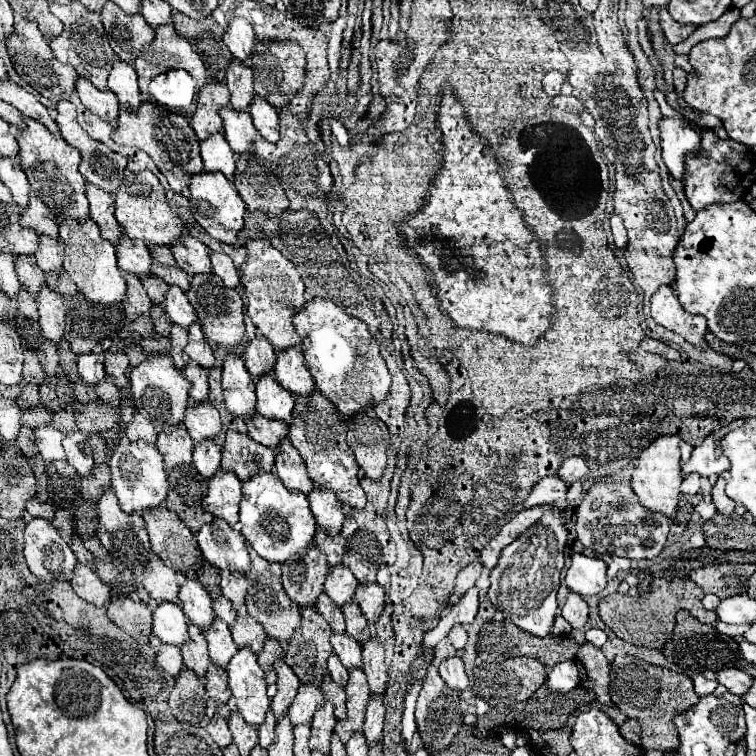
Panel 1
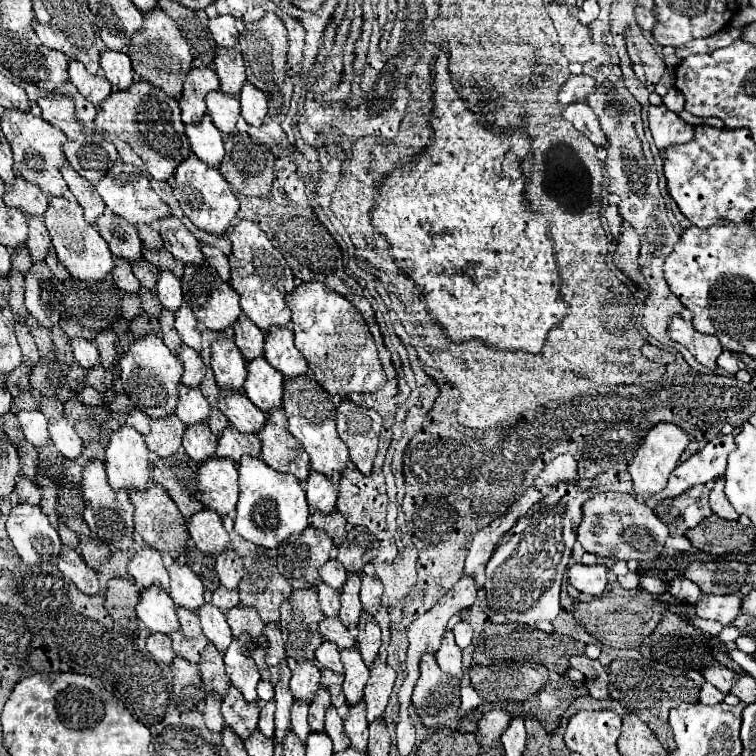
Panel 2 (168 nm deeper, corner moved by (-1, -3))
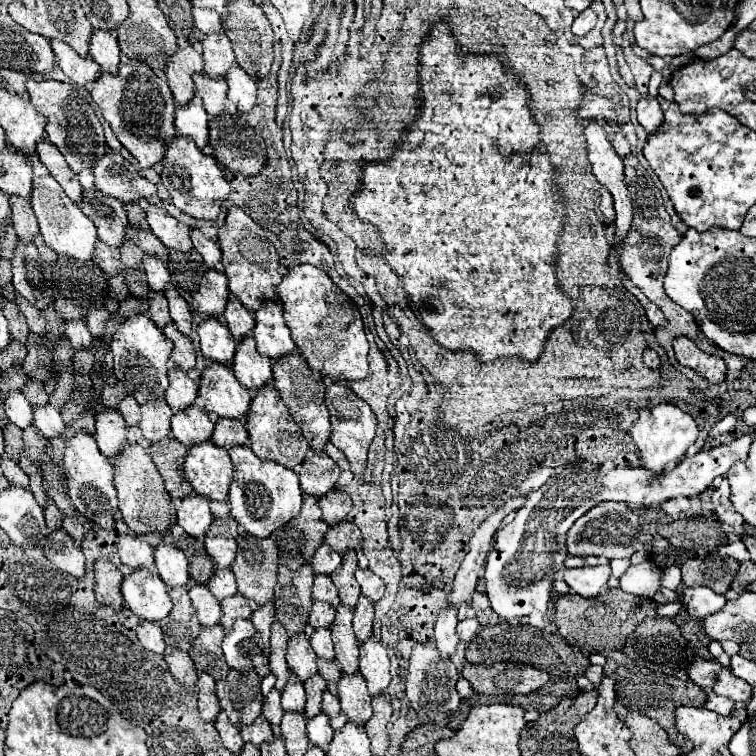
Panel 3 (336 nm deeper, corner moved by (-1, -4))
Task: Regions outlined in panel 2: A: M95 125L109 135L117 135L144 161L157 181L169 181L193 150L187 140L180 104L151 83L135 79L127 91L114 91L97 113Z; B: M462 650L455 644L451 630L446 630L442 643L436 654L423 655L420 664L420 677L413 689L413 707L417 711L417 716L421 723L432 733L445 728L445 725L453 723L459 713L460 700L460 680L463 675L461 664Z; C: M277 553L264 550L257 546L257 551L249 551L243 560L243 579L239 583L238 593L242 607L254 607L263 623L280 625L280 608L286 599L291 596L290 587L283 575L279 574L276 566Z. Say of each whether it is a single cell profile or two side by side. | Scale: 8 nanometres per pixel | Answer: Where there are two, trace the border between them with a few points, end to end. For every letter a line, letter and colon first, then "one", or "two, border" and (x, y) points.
A: one
B: two, border (435, 654), (438, 666), (446, 674), (459, 680)
C: one

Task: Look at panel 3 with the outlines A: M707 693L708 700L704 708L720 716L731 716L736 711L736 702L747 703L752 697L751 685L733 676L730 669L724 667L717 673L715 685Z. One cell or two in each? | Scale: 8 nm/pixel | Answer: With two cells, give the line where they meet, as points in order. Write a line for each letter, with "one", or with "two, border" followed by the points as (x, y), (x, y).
A: two, border (710, 690), (714, 693), (726, 695), (735, 702)

